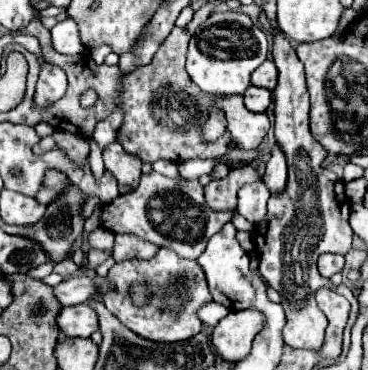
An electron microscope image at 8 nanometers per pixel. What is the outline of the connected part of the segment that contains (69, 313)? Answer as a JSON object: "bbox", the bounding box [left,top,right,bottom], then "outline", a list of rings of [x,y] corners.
{"bbox":[57,304,99,338],"outline":[[[87,304],[61,308],[61,312],[57,314],[57,326],[61,332],[65,332],[65,336],[71,336],[71,338],[75,336],[89,338],[99,328],[97,314]]]}

